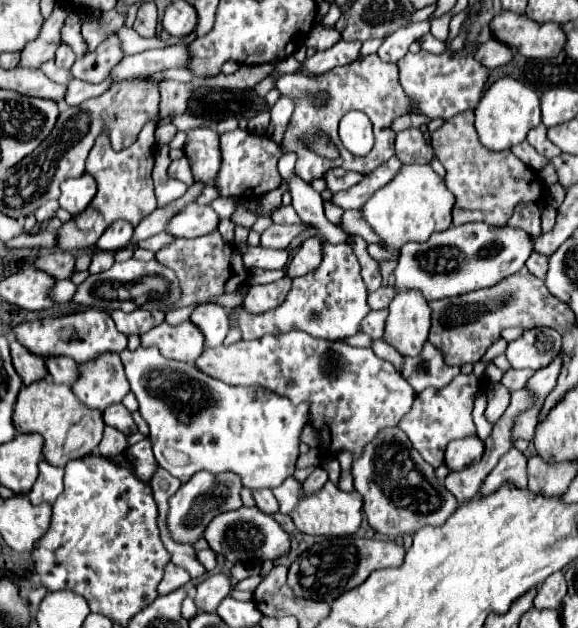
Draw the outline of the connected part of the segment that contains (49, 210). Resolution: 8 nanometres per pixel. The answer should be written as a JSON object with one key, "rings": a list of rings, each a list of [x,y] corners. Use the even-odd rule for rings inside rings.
{"rings":[[[53,199],[53,201],[45,201],[37,211],[35,211],[35,217],[37,217],[37,221],[41,223],[41,221],[47,221],[47,219],[51,219],[51,217],[55,217],[55,211],[57,211],[57,207],[59,207],[59,203]]]}

